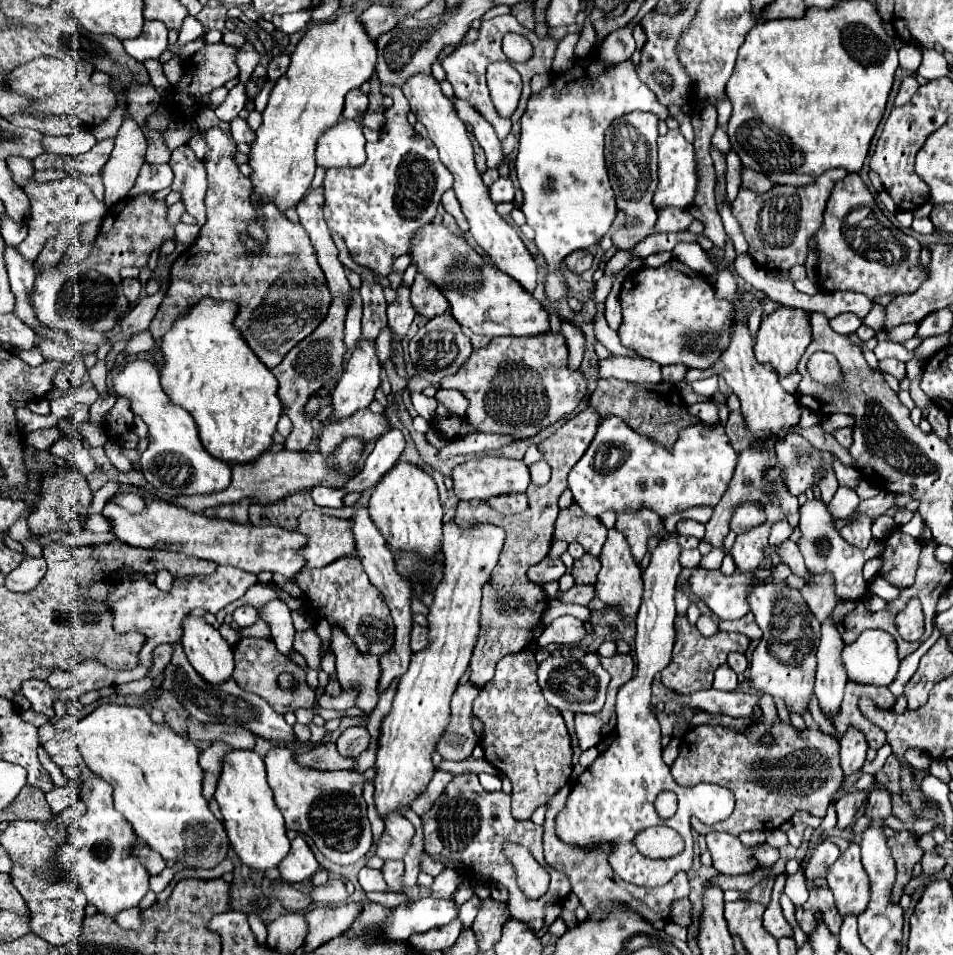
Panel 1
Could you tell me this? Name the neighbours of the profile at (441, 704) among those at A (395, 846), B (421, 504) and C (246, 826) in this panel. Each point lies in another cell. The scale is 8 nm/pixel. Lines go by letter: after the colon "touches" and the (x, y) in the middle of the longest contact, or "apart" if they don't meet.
A: touches (393, 813)
B: touches (442, 539)
C: apart

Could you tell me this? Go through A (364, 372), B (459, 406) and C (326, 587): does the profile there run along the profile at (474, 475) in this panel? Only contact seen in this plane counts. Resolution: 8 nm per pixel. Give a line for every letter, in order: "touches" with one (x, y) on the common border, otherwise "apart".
A: apart
B: apart
C: apart

